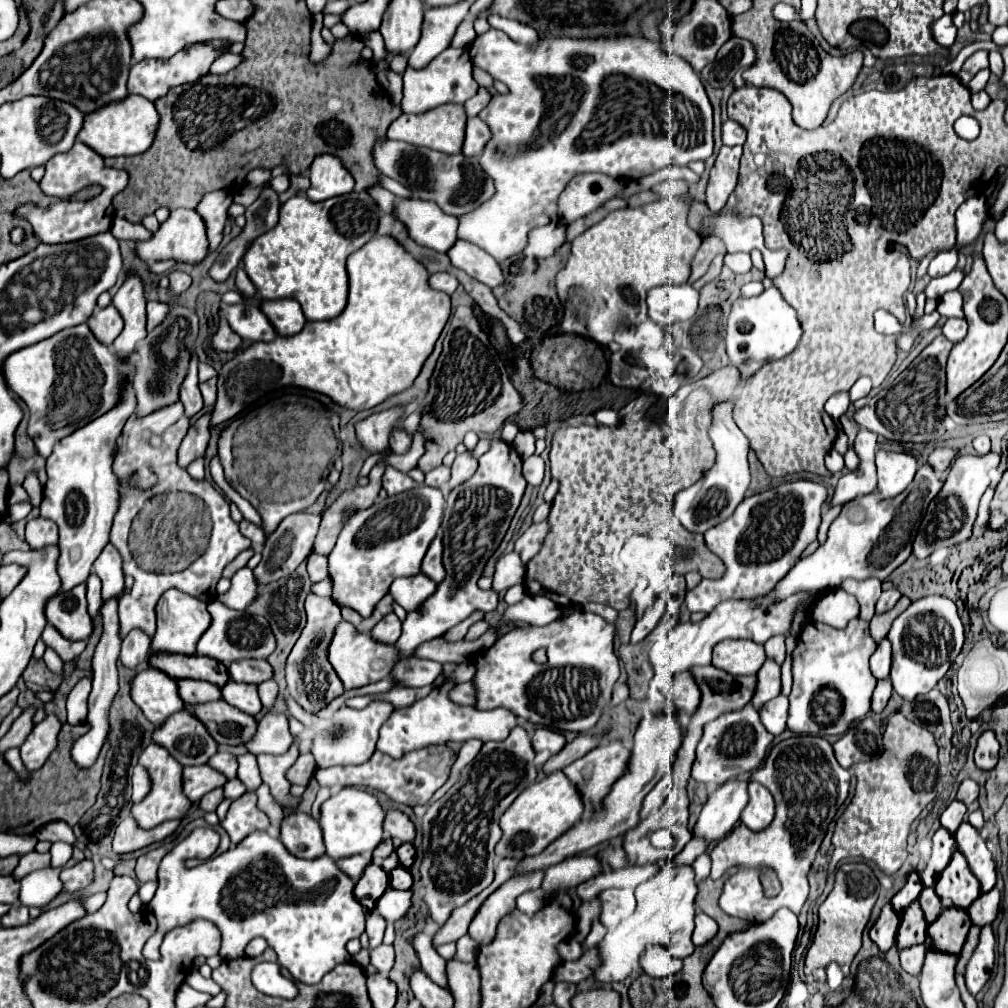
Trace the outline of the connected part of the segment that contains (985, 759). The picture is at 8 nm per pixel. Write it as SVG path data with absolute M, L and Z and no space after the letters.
M985 730L975 748L975 764L983 770L991 770L997 764L997 754L999 754L999 742L995 738L993 730Z

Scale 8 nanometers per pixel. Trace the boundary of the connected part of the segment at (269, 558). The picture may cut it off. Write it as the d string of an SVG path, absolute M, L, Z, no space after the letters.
M295 512L291 516L287 516L279 528L267 538L265 542L265 548L263 548L263 560L259 562L259 566L253 570L255 572L255 578L257 582L263 586L263 584L269 584L273 580L279 580L283 576L289 576L313 550L313 542L315 542L315 536L317 536L317 530L319 530L319 522L321 522L321 516L315 516L315 514L307 514L307 512Z

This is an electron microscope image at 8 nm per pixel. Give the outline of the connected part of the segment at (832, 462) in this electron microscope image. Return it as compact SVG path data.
M831 450L831 452L825 456L824 460L829 472L839 472L839 470L843 470L843 456L841 456L837 450Z

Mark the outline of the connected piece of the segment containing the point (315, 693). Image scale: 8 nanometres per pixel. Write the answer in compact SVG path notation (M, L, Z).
M317 594L307 596L305 610L307 610L307 626L303 628L297 644L293 646L287 658L287 692L295 698L295 702L303 710L315 714L321 708L325 708L333 698L343 694L343 684L327 660L327 646L333 638L333 630L343 618L339 606L331 598L321 598Z

